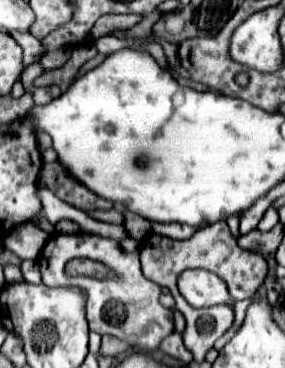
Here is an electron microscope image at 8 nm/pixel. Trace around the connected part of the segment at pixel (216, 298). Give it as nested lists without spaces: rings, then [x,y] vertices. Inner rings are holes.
[[[186,270],[178,278],[180,294],[196,308],[224,304],[224,285],[220,276],[206,270]]]

